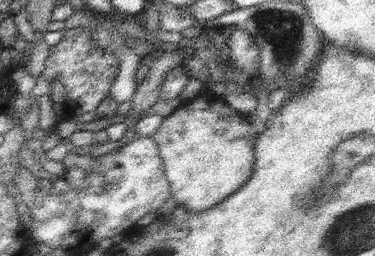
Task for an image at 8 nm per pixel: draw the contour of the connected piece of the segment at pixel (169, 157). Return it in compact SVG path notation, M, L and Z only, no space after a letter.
M197 96L193 102L178 106L175 112L164 118L161 127L151 138L157 143L159 155L163 158L164 176L171 186L172 194L161 209L137 220L137 225L133 224L129 233L164 216L170 217L177 206L183 206L191 213L212 208L233 195L249 180L255 158L253 140L257 134L246 118L241 116L245 115L235 112L232 106L219 99L213 101Z

